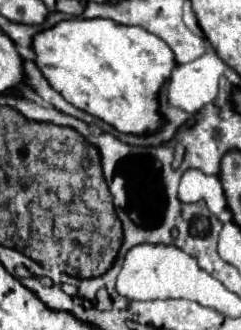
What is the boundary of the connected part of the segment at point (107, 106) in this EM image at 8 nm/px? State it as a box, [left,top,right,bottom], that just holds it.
[31,19,175,135]

